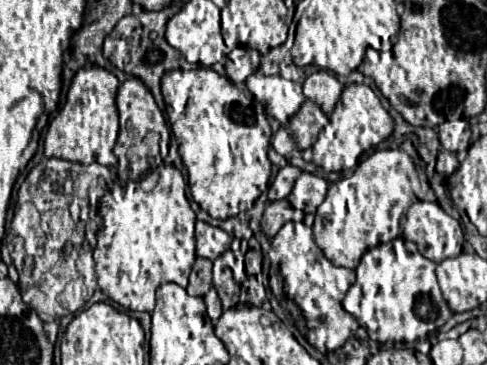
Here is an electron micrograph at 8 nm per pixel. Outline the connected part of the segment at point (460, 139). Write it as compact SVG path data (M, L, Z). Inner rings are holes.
M453 118L439 126L438 137L441 146L451 152L466 150L470 146L471 130L465 118Z

